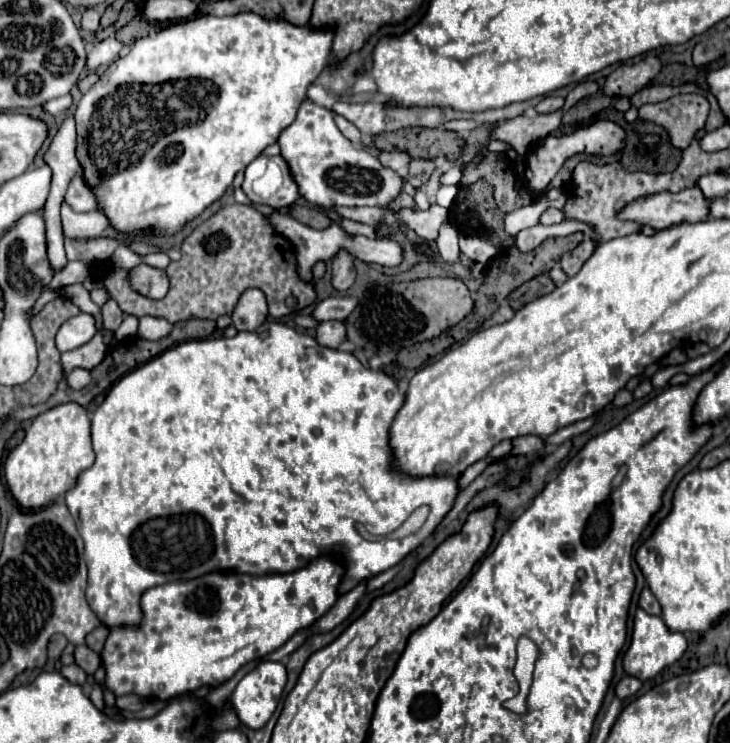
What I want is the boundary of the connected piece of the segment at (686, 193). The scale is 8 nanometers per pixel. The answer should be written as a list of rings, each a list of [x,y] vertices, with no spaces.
[[[689,187],[679,193],[661,191],[657,195],[639,197],[625,205],[619,213],[623,221],[635,221],[639,225],[649,225],[657,231],[667,229],[677,223],[697,223],[705,221],[707,215],[707,199],[703,197],[699,187]]]

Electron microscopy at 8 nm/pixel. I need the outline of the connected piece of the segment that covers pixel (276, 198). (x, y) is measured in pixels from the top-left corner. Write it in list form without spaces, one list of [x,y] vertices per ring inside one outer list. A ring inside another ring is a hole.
[[[257,157],[245,169],[243,191],[253,203],[269,205],[273,209],[289,207],[299,199],[299,189],[291,183],[291,173],[283,157]]]

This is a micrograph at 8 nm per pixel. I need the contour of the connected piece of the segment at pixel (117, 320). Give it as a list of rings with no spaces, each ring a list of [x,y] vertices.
[[[109,299],[103,305],[103,329],[111,329],[116,331],[123,321],[123,311],[119,309],[119,305],[115,299]]]

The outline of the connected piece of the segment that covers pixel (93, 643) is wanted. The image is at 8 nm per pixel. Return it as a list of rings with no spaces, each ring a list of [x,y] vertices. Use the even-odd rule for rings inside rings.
[[[101,625],[101,627],[97,627],[95,631],[91,631],[91,633],[85,637],[85,639],[87,639],[87,641],[85,641],[85,645],[87,645],[89,649],[93,649],[95,653],[99,653],[99,655],[101,655],[107,635],[109,635],[109,629],[107,629],[105,625]]]

